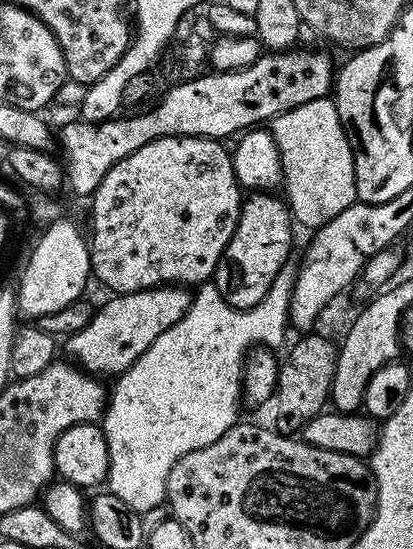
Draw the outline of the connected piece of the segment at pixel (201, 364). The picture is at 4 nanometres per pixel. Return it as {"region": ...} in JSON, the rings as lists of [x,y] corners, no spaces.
{"region":[[[287,263],[282,266],[280,273],[273,281],[273,285],[266,292],[265,298],[256,306],[246,310],[235,309],[229,303],[226,303],[222,295],[219,294],[218,287],[213,283],[205,283],[199,286],[195,290],[192,305],[188,308],[188,314],[182,319],[178,319],[178,323],[174,323],[174,327],[162,331],[162,335],[158,335],[158,339],[154,339],[154,343],[150,343],[150,347],[146,347],[143,355],[125,373],[121,373],[115,378],[116,386],[113,389],[111,386],[110,396],[107,398],[102,418],[102,428],[110,449],[110,471],[106,482],[107,492],[118,496],[123,503],[126,503],[126,506],[132,508],[136,513],[148,515],[151,509],[156,509],[159,505],[161,508],[165,504],[164,488],[166,487],[166,479],[170,475],[170,467],[174,467],[174,463],[178,463],[178,459],[182,459],[182,455],[190,455],[190,451],[198,451],[202,447],[214,443],[214,439],[223,435],[231,425],[237,424],[236,412],[239,411],[240,407],[242,408],[241,373],[244,371],[245,357],[249,350],[255,346],[275,347],[274,345],[283,343],[284,332],[289,332],[290,329],[288,306],[292,303],[292,287],[296,284],[296,274],[297,270],[291,264]]]}

